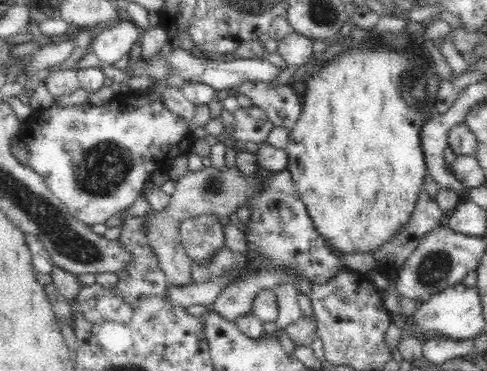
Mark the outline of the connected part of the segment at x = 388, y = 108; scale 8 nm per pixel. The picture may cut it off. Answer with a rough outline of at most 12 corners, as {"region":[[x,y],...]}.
{"region":[[360,42],[305,78],[287,168],[372,254],[411,220],[440,77]]}

